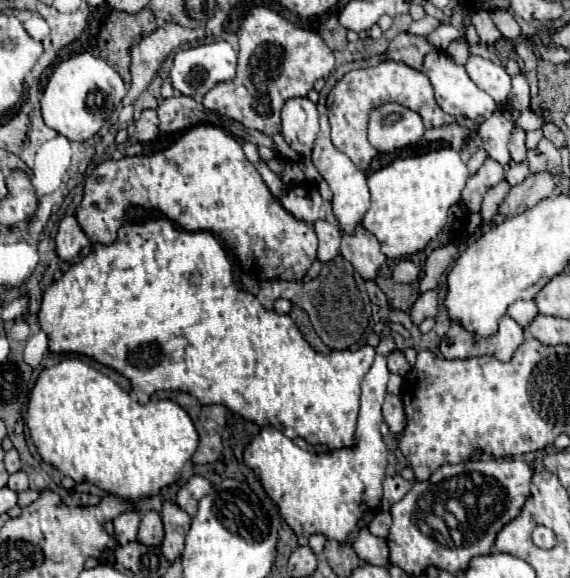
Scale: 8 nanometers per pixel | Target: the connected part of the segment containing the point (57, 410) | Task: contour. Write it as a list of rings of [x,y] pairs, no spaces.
[[[65,358],[57,366],[45,368],[39,374],[27,404],[27,428],[45,464],[71,476],[77,484],[89,482],[127,500],[153,496],[161,488],[173,484],[177,472],[191,460],[197,448],[195,426],[181,406],[171,400],[139,404],[109,376],[79,358]]]

